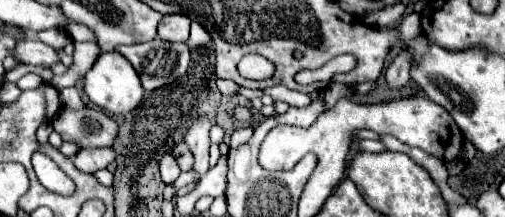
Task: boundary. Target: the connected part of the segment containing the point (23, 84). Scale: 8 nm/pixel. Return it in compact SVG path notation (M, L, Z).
M25 74L19 82L17 82L17 86L21 88L21 90L33 90L35 86L41 86L43 84L43 80L37 76L37 74Z

